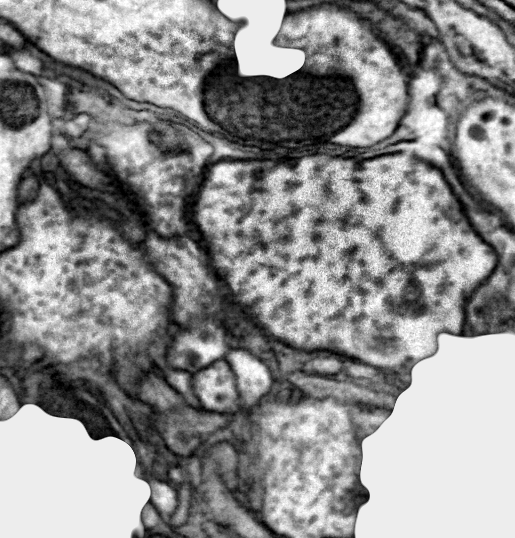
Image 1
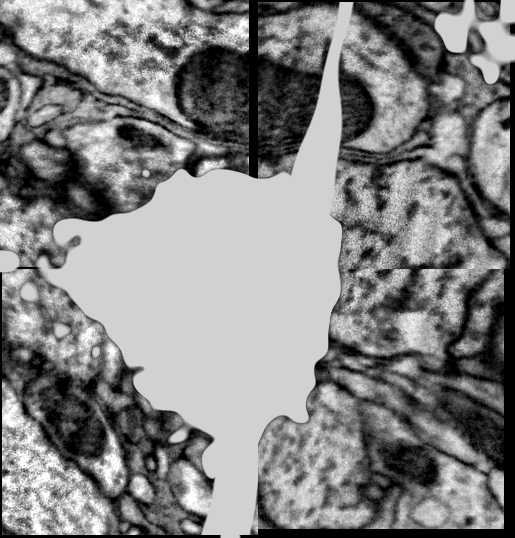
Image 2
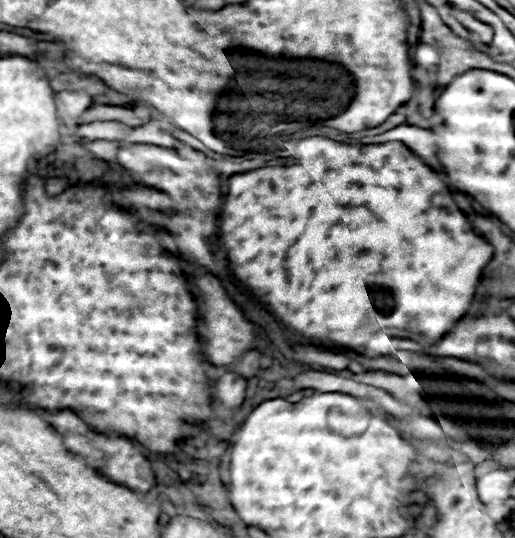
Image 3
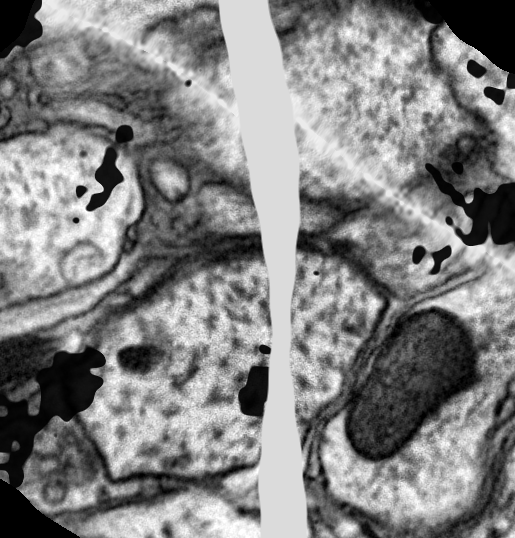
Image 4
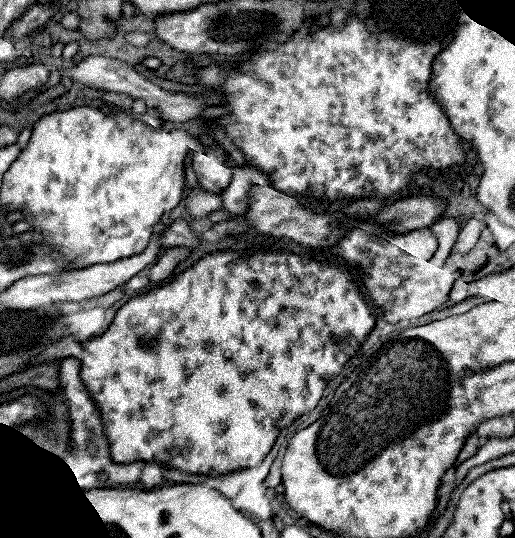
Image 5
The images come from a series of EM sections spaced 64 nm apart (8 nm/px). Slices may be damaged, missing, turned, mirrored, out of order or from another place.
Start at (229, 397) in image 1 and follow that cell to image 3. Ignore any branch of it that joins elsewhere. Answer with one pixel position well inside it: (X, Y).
(230, 387)

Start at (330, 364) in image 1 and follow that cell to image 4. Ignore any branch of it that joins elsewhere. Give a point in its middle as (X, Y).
(148, 275)

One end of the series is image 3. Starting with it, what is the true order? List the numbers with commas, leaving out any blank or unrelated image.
3, 4, 5, 2, 1

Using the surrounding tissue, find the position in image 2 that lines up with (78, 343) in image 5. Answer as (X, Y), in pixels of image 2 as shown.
(437, 360)

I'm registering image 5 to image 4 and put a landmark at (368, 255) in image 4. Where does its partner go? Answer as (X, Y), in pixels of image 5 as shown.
(361, 274)

